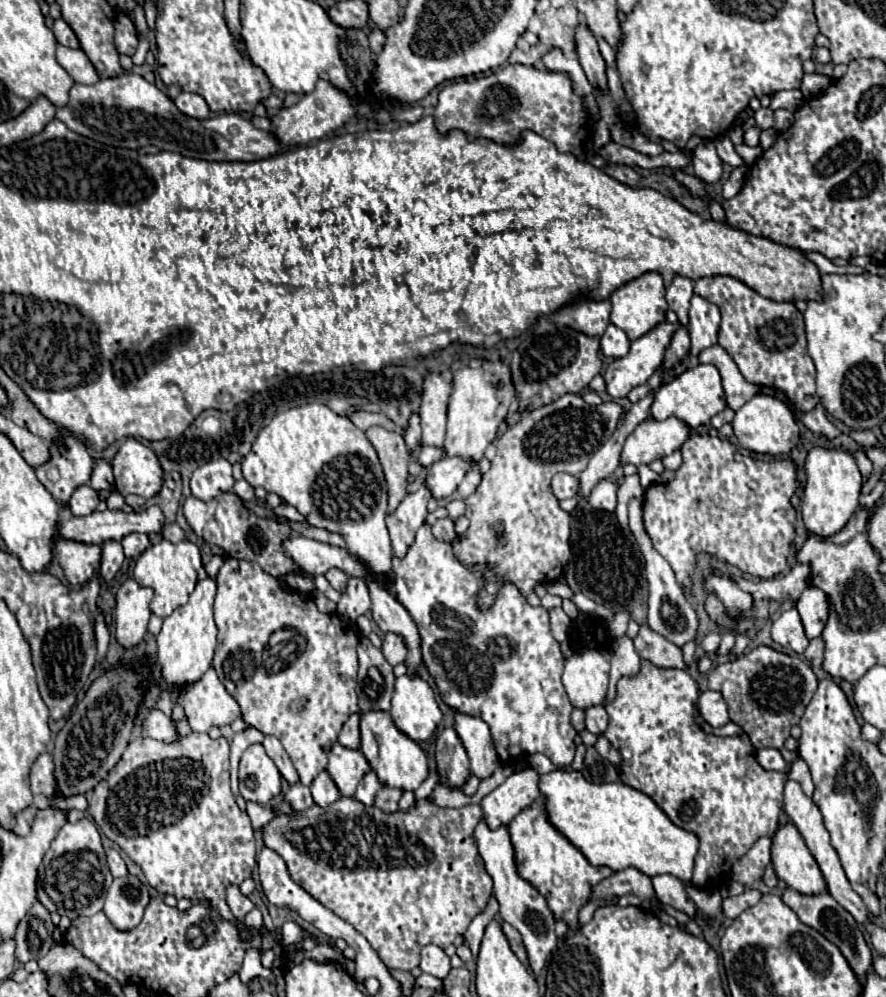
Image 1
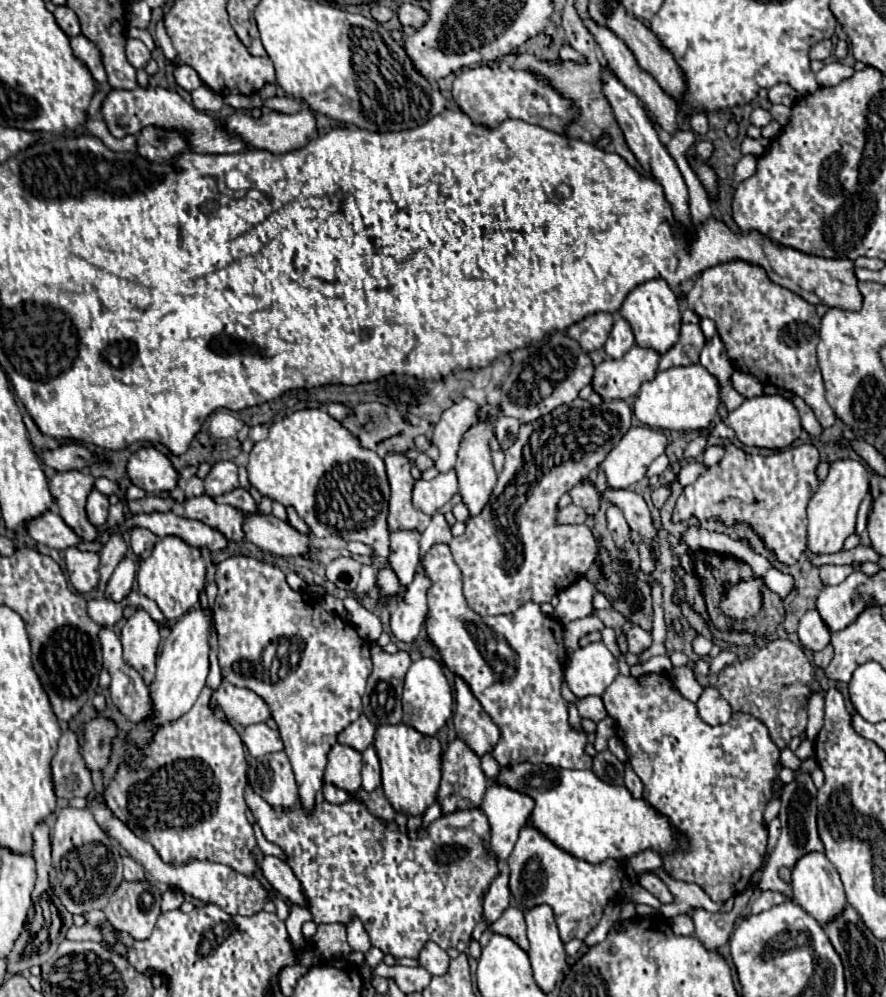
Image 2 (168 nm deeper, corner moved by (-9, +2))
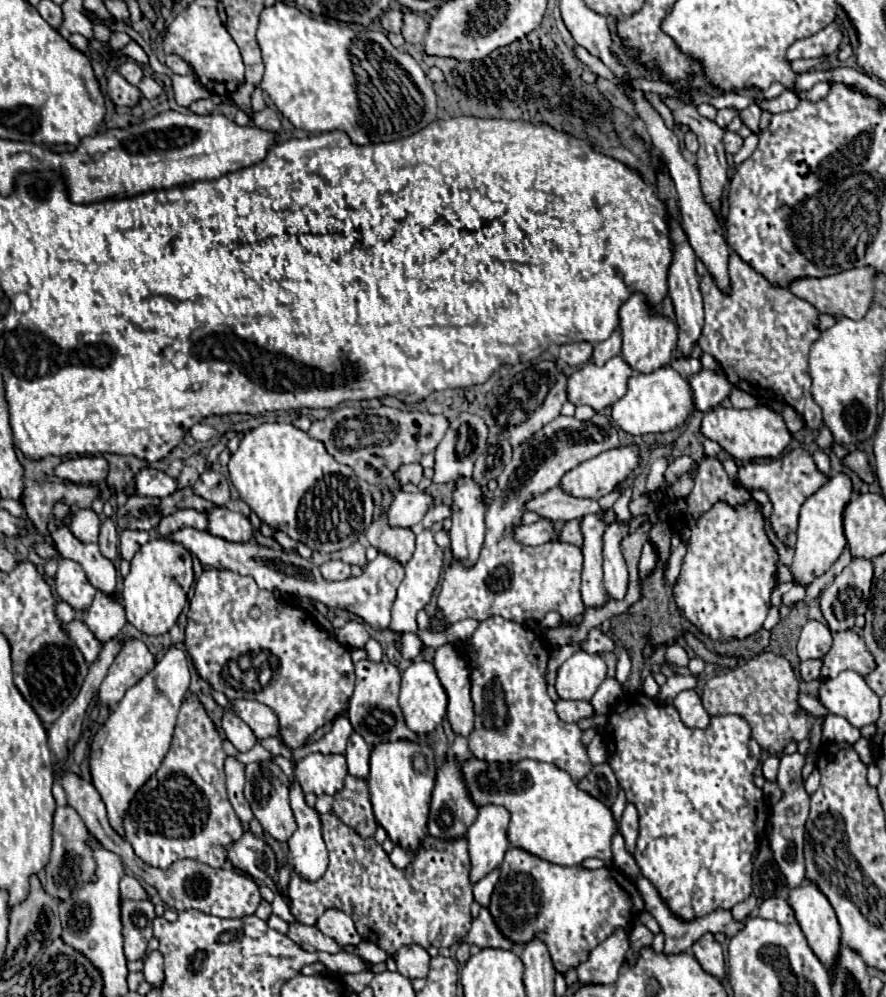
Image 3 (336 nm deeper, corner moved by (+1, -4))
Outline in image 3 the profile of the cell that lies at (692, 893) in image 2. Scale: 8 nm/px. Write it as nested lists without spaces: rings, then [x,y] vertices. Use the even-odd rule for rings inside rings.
[[[509,848],[501,864],[501,878],[493,890],[489,912],[499,932],[525,946],[531,938],[539,938],[549,948],[555,970],[567,974],[585,962],[595,946],[599,946],[617,928],[633,930],[639,916],[631,916],[639,902],[637,888],[617,868],[587,870],[581,866],[559,866],[541,860],[521,848]]]

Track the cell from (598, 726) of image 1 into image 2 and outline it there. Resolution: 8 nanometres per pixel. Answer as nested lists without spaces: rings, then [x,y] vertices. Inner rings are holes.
[[[599,696],[581,698],[579,704],[577,704],[577,710],[579,710],[581,718],[589,718],[589,720],[593,720],[595,724],[601,722],[603,718],[607,718],[607,710],[605,710],[603,700],[601,700]]]

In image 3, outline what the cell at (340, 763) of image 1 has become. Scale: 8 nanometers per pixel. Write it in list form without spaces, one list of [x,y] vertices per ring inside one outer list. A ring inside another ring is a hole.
[[[315,752],[315,754],[309,754],[307,758],[303,758],[301,762],[295,764],[295,776],[297,776],[297,782],[301,784],[303,792],[309,794],[329,794],[333,796],[335,792],[339,792],[343,788],[343,780],[347,776],[347,764],[345,764],[345,756],[341,754],[327,754],[323,756],[321,752]]]

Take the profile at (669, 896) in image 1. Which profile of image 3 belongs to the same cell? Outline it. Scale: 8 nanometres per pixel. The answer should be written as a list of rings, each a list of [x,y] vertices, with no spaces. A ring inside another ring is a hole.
[[[705,934],[701,940],[693,944],[693,954],[699,960],[701,968],[715,978],[725,976],[725,958],[723,958],[723,948],[721,944],[713,938],[713,934]]]

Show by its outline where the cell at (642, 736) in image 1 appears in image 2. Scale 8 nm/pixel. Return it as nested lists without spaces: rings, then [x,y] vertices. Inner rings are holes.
[[[649,674],[649,676],[639,676],[639,678],[629,678],[629,676],[621,676],[617,678],[607,690],[605,694],[601,696],[603,698],[603,704],[607,708],[607,714],[615,720],[617,724],[617,736],[623,740],[625,744],[625,752],[629,756],[629,762],[633,766],[633,770],[637,772],[637,776],[641,778],[643,782],[643,788],[647,792],[645,800],[657,808],[661,814],[665,814],[671,824],[681,830],[687,840],[689,840],[689,852],[677,852],[677,854],[669,854],[669,856],[663,856],[663,868],[677,880],[683,880],[683,882],[695,882],[699,884],[705,894],[715,900],[715,902],[725,902],[727,898],[743,892],[749,884],[751,884],[751,874],[761,866],[761,856],[765,852],[765,844],[767,844],[767,826],[763,822],[763,812],[765,812],[765,806],[767,802],[771,802],[773,798],[773,782],[779,778],[779,748],[773,744],[771,738],[767,738],[767,728],[761,720],[753,718],[751,714],[739,712],[734,713],[729,722],[717,726],[709,726],[707,722],[703,722],[699,718],[699,712],[695,708],[695,704],[691,704],[687,698],[681,696],[681,692],[675,688],[675,684],[671,682],[669,676],[665,674]]]

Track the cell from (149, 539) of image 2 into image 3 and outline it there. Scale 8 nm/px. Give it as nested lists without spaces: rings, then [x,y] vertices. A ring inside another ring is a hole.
[[[123,530],[119,536],[119,552],[123,560],[131,560],[135,556],[135,552],[139,550],[139,546],[143,546],[149,540],[149,532],[141,532],[141,530]]]

